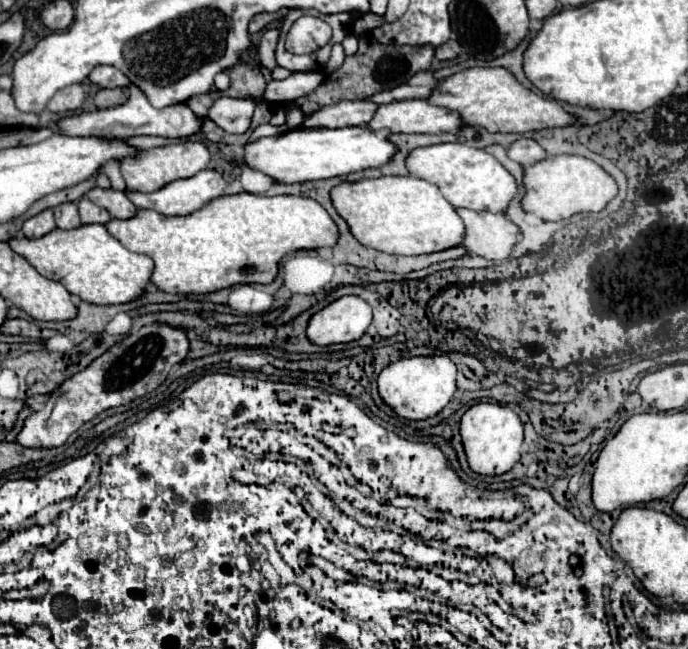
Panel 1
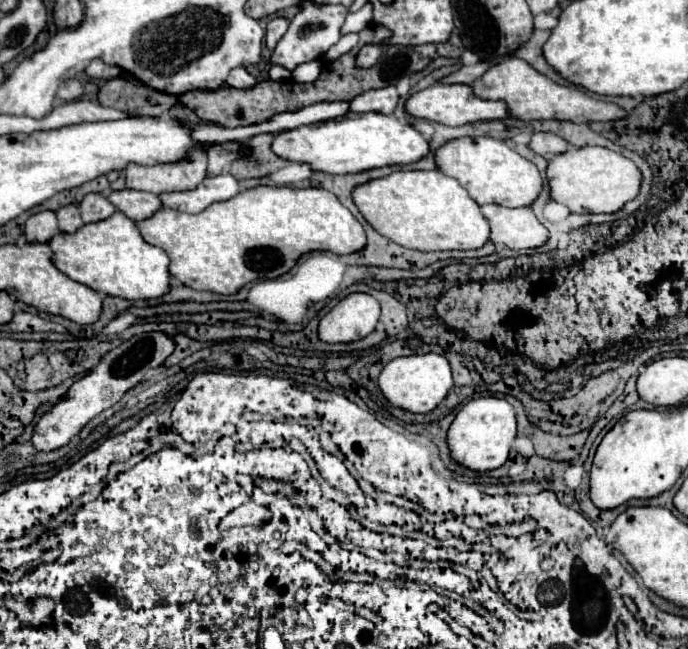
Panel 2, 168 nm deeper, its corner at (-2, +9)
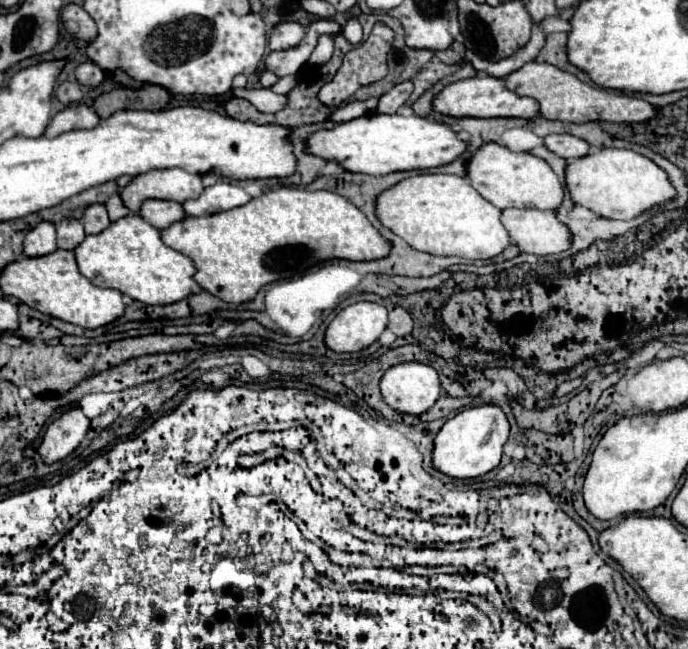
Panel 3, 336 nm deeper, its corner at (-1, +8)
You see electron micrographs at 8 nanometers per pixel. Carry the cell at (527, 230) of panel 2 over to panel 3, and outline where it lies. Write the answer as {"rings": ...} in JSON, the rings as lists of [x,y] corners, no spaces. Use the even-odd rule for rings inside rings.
{"rings":[[[504,209],[500,221],[512,243],[524,253],[550,255],[570,247],[568,229],[556,221],[554,211]]]}

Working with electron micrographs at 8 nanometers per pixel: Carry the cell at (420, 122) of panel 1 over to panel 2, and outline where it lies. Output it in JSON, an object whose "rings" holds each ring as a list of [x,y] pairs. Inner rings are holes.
{"rings":[[[435,84],[417,94],[413,94],[405,110],[417,118],[427,118],[445,126],[463,126],[479,120],[503,120],[509,118],[509,106],[503,100],[485,100],[475,96],[469,84]]]}

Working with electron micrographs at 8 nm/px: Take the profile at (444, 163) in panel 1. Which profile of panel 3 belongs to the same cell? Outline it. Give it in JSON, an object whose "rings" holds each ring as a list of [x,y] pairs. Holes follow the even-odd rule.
{"rings":[[[484,143],[470,155],[466,163],[466,179],[488,203],[498,209],[534,207],[554,211],[562,203],[564,195],[560,179],[544,159],[530,153],[514,153],[498,143]]]}

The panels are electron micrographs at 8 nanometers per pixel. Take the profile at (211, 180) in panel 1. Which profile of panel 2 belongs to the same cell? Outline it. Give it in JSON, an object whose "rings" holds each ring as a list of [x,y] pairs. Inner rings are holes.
{"rings":[[[231,174],[205,178],[195,190],[189,192],[167,192],[161,194],[163,206],[187,214],[199,214],[213,202],[223,202],[241,192],[239,182]]]}

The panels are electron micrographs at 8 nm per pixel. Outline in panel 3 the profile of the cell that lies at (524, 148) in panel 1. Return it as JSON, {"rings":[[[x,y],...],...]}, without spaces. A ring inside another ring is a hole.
{"rings":[[[546,135],[544,145],[562,159],[578,159],[590,151],[590,145],[574,135]]]}

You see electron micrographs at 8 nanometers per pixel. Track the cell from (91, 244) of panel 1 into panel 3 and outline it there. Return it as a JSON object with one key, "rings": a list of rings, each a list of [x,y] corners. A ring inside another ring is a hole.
{"rings":[[[126,215],[110,223],[98,235],[86,239],[74,249],[78,271],[96,287],[116,289],[130,299],[146,305],[168,305],[190,295],[194,281],[194,263],[190,257],[166,247],[160,241],[160,231],[138,215]]]}

